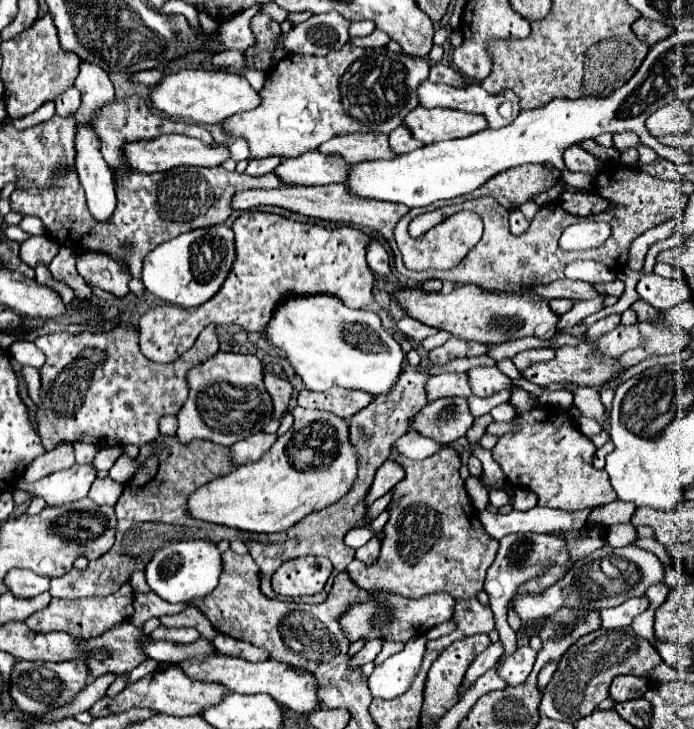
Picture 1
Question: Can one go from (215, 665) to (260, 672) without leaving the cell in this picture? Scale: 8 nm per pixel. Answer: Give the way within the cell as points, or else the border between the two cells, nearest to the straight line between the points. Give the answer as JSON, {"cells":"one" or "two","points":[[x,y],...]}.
{"cells":"one","points":[[257,679]]}

